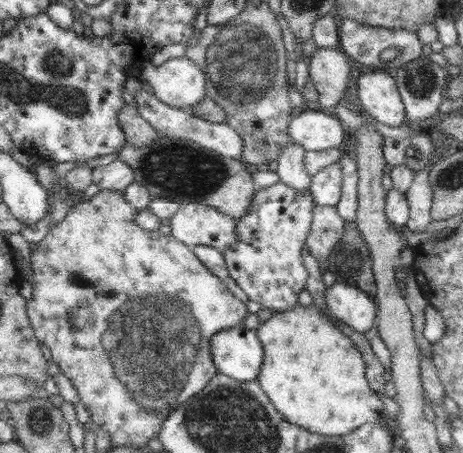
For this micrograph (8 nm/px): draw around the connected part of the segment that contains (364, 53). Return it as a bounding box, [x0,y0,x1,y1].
[337,18,423,67]

